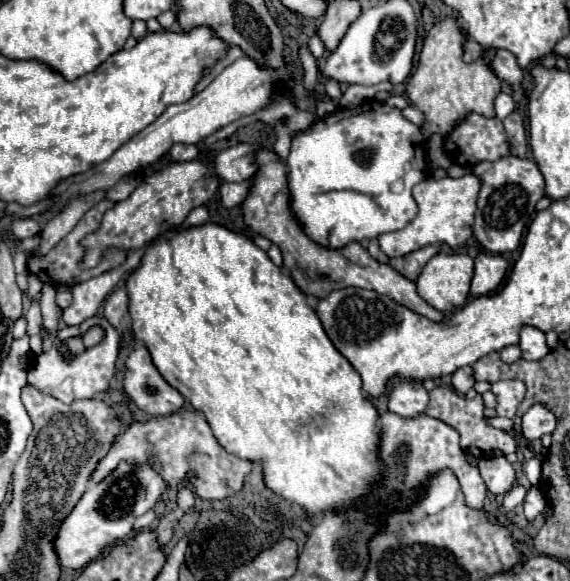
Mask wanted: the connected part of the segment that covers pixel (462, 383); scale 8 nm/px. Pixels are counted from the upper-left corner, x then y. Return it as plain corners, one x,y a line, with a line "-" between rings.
463,366
453,374
453,388
459,394
467,394
469,388
473,388
475,378
473,378
473,368
471,366

